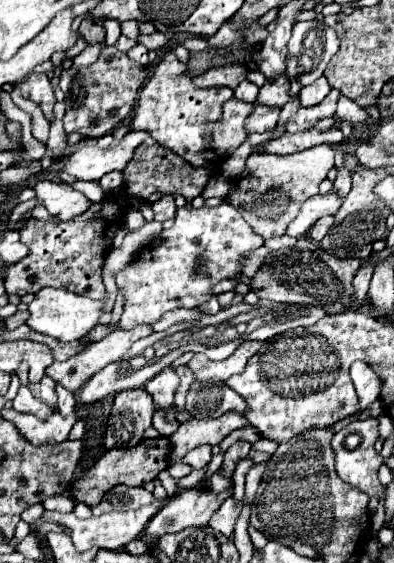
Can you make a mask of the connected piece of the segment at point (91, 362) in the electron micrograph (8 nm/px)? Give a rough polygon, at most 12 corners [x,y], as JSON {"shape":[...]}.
{"shape":[[114,328],[82,354],[46,368],[70,392],[154,332]]}

